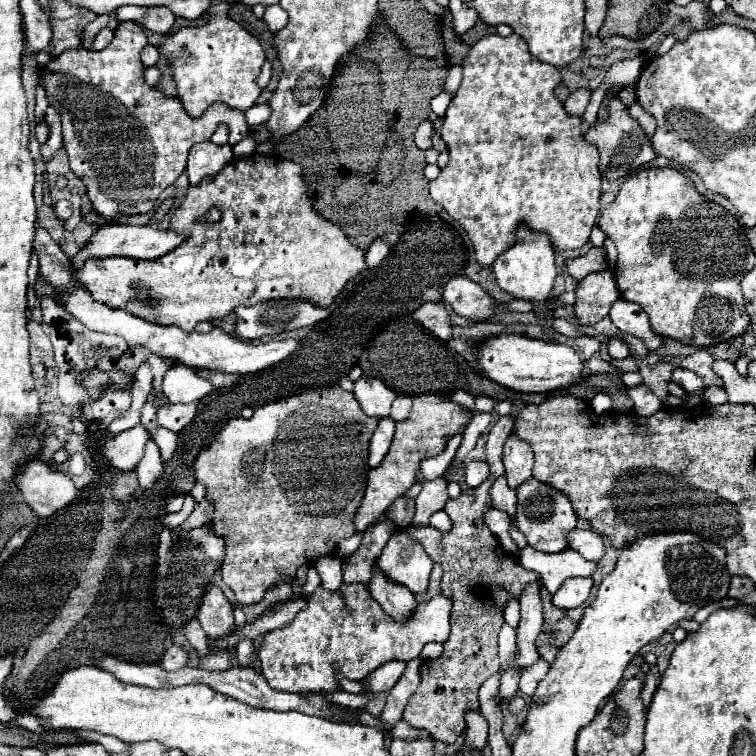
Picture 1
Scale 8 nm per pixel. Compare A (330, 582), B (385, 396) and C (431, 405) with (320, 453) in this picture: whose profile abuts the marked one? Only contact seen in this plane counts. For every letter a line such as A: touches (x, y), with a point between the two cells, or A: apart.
A: touches (323, 555)
B: touches (361, 409)
C: touches (361, 501)

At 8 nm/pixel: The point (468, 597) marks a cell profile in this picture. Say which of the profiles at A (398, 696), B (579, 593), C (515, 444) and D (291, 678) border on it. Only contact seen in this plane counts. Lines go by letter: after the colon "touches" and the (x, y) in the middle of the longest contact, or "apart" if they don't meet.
A: touches (415, 689)
B: touches (556, 604)
C: touches (503, 451)
D: touches (449, 615)

